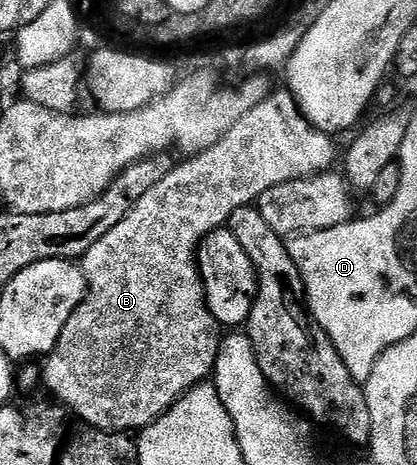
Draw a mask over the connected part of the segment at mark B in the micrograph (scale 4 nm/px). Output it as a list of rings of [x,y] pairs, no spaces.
[[[271,93],[265,102],[255,106],[230,130],[225,138],[211,146],[209,150],[203,150],[202,153],[189,157],[181,166],[180,163],[173,165],[170,173],[162,180],[158,180],[158,184],[154,184],[154,188],[150,188],[150,192],[146,192],[146,196],[142,196],[142,200],[138,200],[138,204],[132,209],[130,216],[126,216],[126,220],[122,220],[122,224],[110,228],[110,232],[106,232],[106,236],[102,236],[102,240],[98,240],[98,244],[94,244],[94,248],[90,248],[90,252],[84,254],[82,269],[84,279],[88,281],[88,291],[84,293],[82,304],[78,304],[78,308],[74,308],[74,316],[70,316],[70,320],[66,320],[66,328],[62,328],[62,336],[58,336],[58,344],[52,349],[52,353],[47,355],[42,366],[42,382],[45,387],[48,385],[49,392],[53,394],[51,397],[71,413],[73,410],[84,421],[85,427],[109,432],[139,432],[150,423],[158,421],[179,398],[183,397],[187,390],[192,390],[201,382],[213,377],[216,357],[222,341],[222,327],[210,312],[208,302],[204,298],[204,288],[200,281],[198,265],[200,241],[210,232],[221,229],[235,210],[253,205],[262,196],[262,192],[266,192],[278,184],[286,184],[295,178],[313,178],[315,174],[331,171],[333,169],[332,161],[335,158],[337,161],[338,158],[338,150],[336,154],[336,146],[332,143],[335,141],[329,135],[323,134],[321,130],[315,130],[305,120],[300,105],[296,103],[296,99],[292,97],[291,93],[283,93]]]

